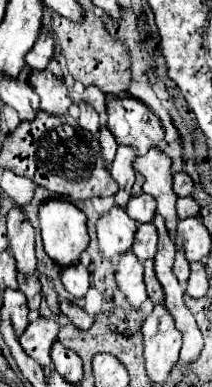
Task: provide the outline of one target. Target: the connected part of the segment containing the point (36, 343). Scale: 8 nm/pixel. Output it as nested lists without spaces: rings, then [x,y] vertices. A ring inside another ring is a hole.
[[[40,317],[26,327],[26,331],[20,337],[20,345],[36,363],[40,363],[42,367],[48,367],[50,347],[56,341],[56,335],[58,335],[58,323]]]

